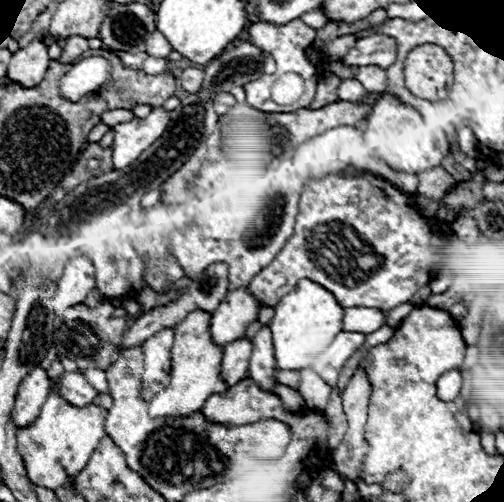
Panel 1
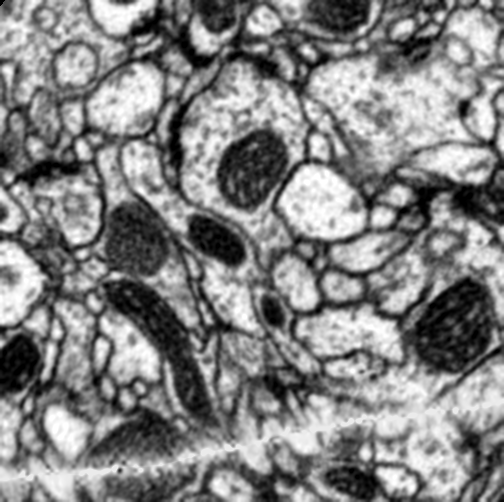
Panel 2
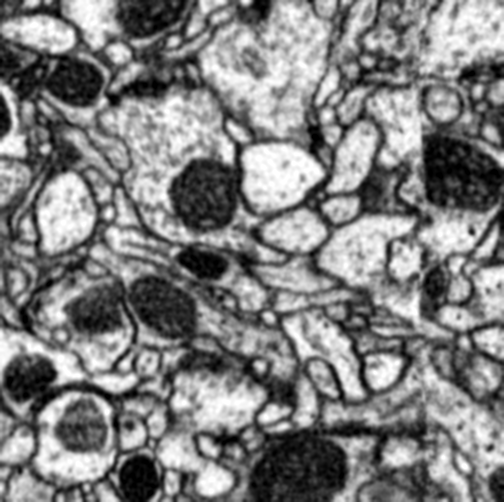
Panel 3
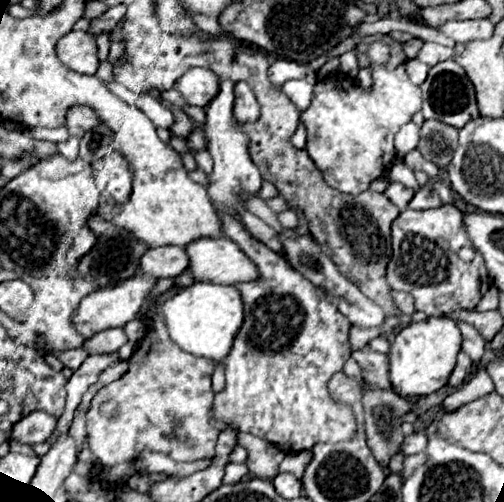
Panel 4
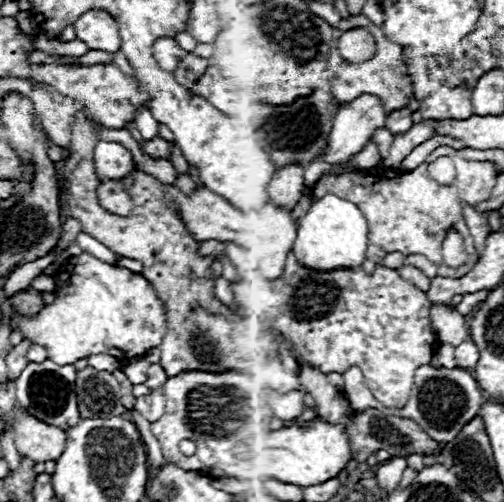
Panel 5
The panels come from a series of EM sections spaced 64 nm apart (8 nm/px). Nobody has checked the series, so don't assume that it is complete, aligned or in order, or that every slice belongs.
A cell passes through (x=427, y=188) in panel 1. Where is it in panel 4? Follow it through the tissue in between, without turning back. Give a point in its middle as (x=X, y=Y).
(x=374, y=366)

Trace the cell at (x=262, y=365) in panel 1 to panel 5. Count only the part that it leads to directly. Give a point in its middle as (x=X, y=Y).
(x=353, y=123)

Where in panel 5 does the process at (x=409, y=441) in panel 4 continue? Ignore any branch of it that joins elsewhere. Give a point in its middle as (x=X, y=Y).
(x=387, y=476)

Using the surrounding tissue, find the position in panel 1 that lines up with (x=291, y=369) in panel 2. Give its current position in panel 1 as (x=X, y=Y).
(x=155, y=300)

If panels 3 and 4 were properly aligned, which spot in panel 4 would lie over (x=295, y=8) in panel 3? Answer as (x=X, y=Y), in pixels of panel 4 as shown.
(x=105, y=455)

